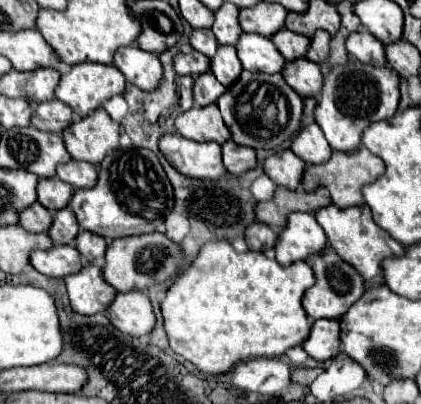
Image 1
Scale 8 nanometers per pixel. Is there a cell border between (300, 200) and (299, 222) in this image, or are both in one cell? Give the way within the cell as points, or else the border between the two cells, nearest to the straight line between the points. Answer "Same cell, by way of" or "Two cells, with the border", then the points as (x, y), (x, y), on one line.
Two cells, with the border (278, 231), (282, 230), (286, 226), (288, 217), (291, 214), (297, 212), (314, 214)

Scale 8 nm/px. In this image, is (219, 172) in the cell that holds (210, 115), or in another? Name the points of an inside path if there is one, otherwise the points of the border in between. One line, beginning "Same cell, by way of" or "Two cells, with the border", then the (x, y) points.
Two cells, with the border (177, 132), (180, 135), (182, 135), (182, 137), (185, 137), (186, 139), (191, 139), (195, 142), (215, 141), (216, 143), (219, 143), (221, 146)

